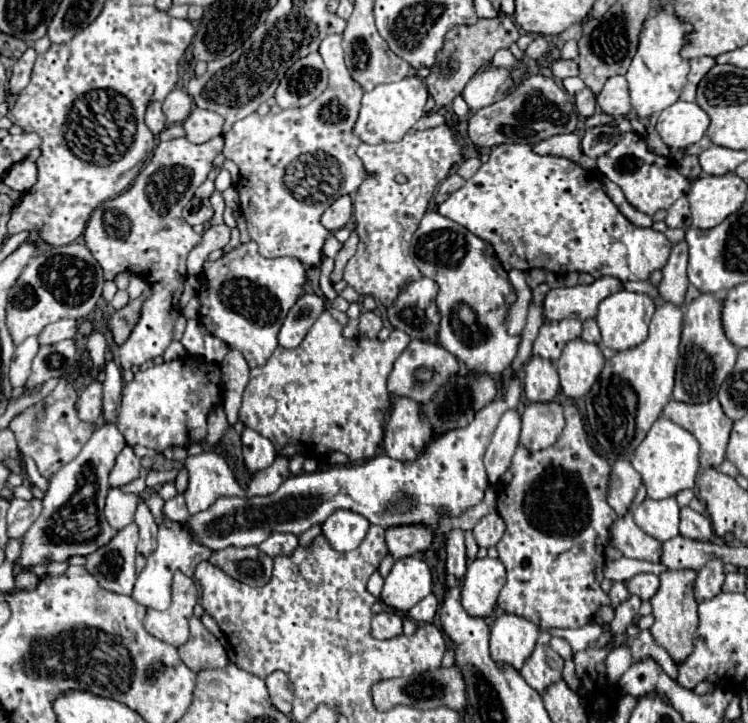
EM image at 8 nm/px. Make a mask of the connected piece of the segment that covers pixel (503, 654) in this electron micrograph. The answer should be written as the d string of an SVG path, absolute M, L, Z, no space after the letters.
M502 613L490 631L490 653L498 665L522 667L536 645L538 625L514 613Z

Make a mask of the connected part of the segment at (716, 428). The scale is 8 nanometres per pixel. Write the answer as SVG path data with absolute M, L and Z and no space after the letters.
M716 397L710 399L710 403L698 405L670 401L664 407L662 415L684 427L698 439L702 471L712 465L720 465L726 459L726 445L732 431L732 423L730 419L726 419Z

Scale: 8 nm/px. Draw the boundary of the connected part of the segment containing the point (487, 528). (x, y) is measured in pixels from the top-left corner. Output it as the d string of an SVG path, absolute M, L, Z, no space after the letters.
M490 513L476 523L474 537L480 547L488 549L488 547L494 547L498 539L502 539L504 531L506 531L506 525L502 523L502 517L498 513Z

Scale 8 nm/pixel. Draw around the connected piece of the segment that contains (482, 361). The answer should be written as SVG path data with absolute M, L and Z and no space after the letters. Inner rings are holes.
M428 211L412 237L410 255L420 273L434 279L440 287L436 299L442 313L438 343L472 371L490 375L504 373L516 357L520 337L508 335L504 327L506 297L514 289L492 247L438 211Z

